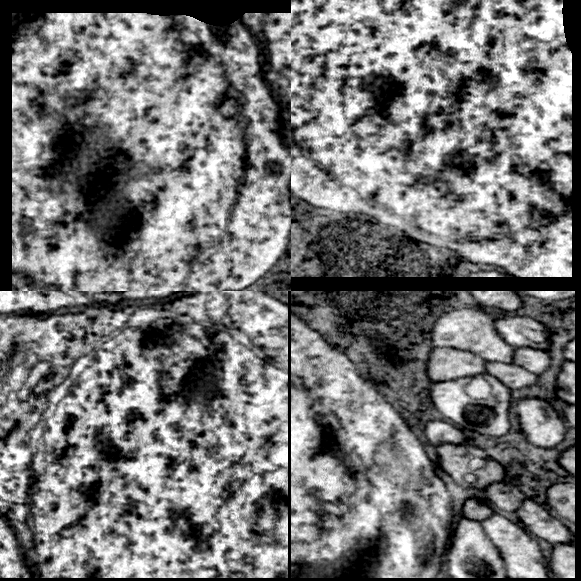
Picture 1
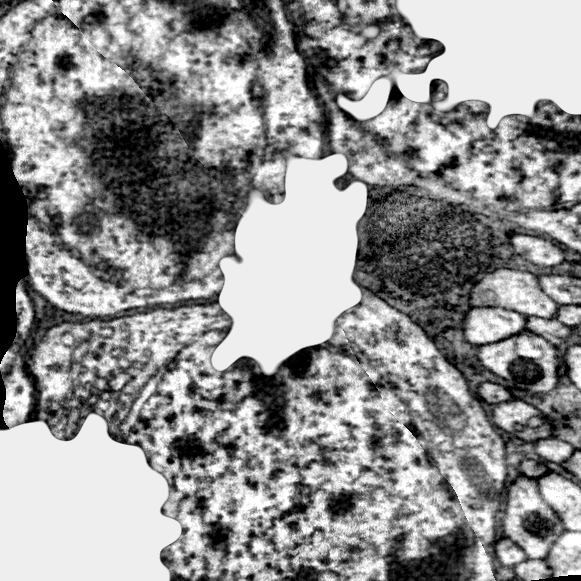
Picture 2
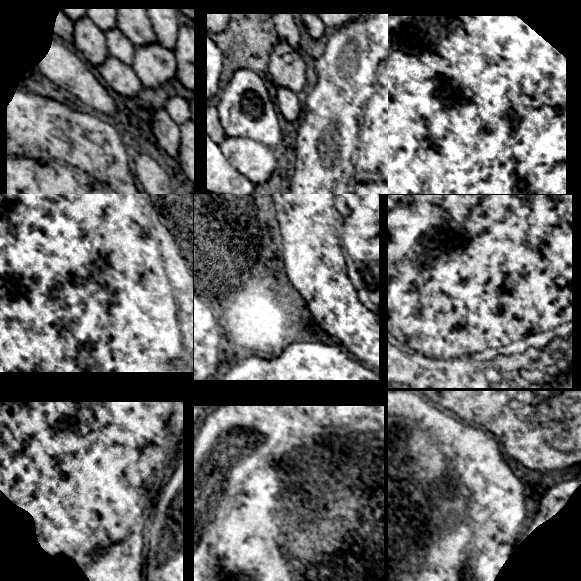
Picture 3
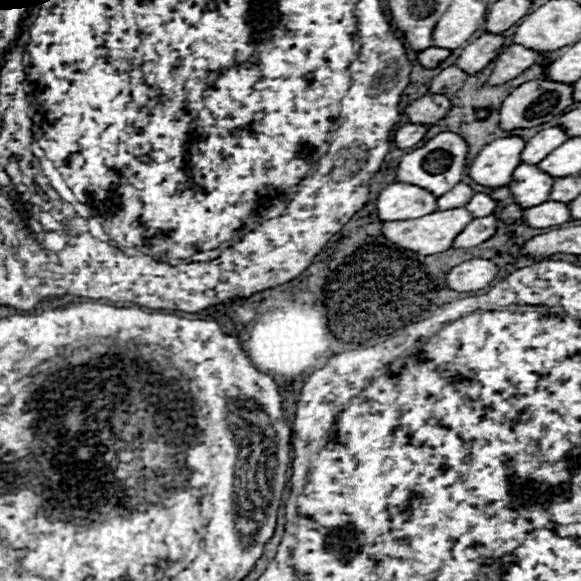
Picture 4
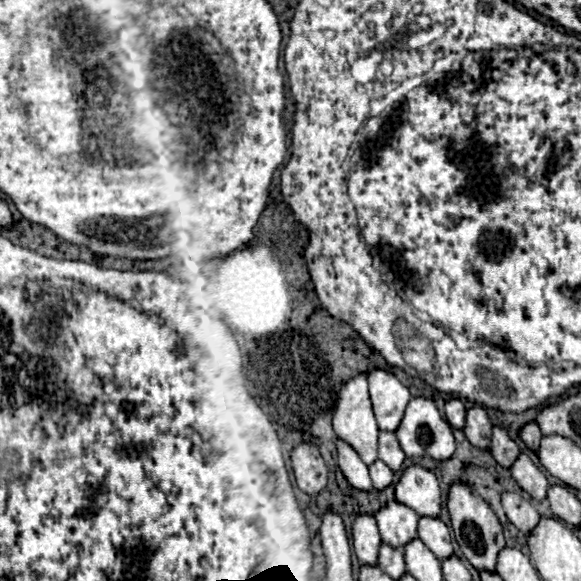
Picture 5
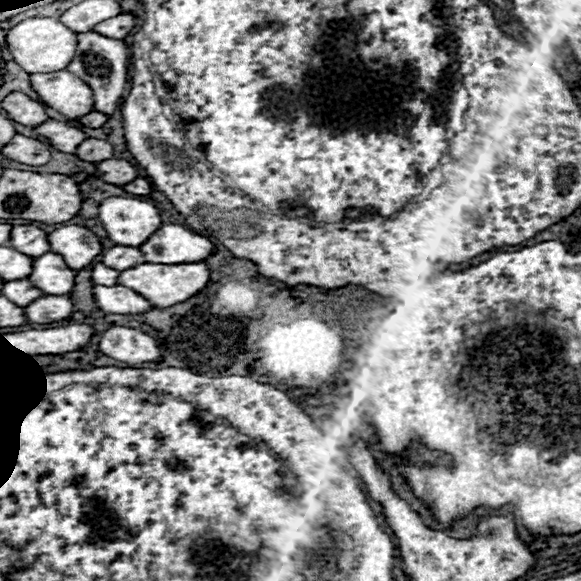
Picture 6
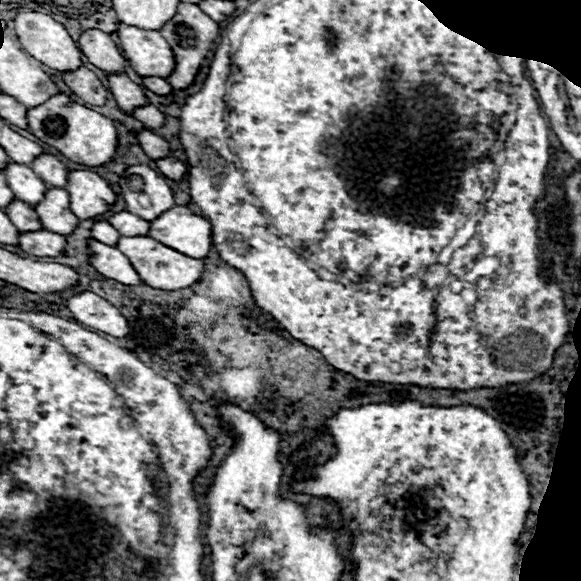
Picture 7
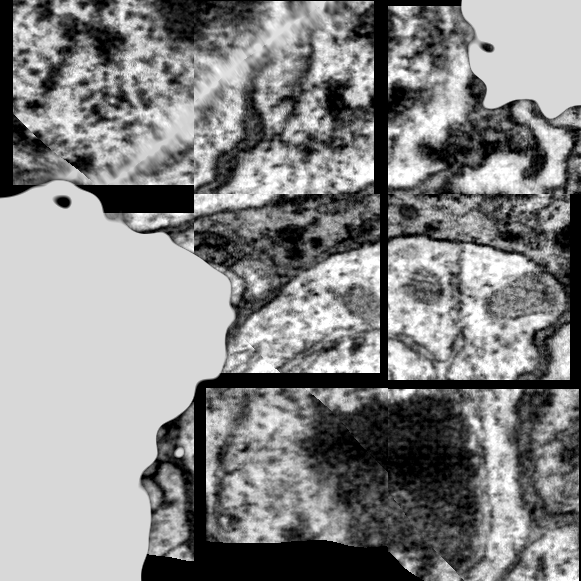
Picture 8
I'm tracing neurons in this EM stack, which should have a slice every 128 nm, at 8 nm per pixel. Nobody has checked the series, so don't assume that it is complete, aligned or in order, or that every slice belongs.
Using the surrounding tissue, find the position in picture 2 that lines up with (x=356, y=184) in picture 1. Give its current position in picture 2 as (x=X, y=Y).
(x=410, y=159)

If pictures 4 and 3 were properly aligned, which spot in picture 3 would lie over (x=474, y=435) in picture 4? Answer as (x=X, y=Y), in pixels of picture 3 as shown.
(x=56, y=290)

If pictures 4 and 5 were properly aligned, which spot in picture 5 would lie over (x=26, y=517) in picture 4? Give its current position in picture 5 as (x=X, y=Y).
(x=81, y=3)

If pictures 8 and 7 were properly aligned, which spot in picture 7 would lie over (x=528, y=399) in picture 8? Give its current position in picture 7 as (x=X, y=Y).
(x=507, y=250)

